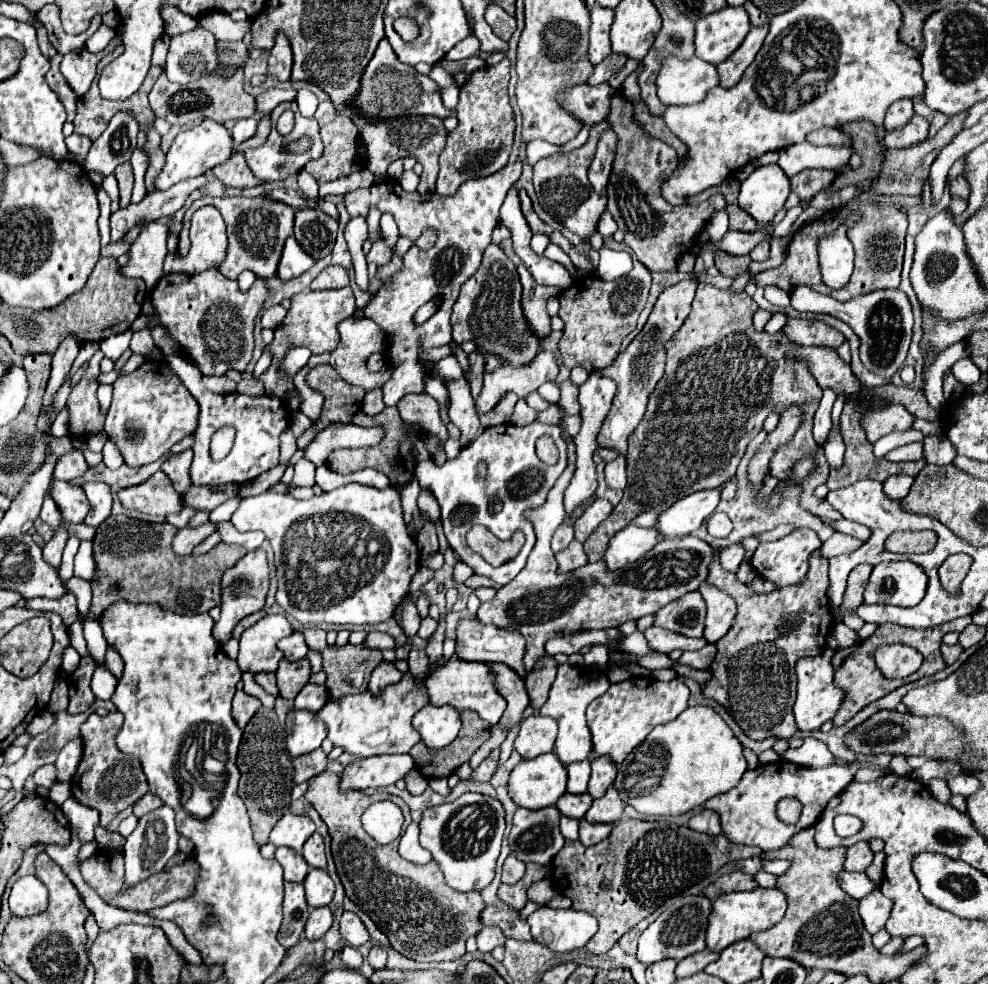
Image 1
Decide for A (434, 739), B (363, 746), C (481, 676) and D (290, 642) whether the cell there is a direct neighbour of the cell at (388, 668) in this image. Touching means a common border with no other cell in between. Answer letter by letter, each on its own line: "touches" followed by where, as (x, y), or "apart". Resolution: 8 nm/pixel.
A: apart
B: touches (386, 687)
C: apart
D: apart

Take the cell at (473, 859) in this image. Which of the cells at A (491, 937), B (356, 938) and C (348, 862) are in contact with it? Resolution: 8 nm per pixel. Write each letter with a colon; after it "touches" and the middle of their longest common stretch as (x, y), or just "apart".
A: apart
B: apart
C: touches (446, 881)

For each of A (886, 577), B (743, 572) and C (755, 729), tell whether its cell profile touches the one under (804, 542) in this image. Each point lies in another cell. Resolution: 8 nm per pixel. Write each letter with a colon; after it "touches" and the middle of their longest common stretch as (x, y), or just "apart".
A: apart
B: touches (754, 568)
C: touches (806, 575)

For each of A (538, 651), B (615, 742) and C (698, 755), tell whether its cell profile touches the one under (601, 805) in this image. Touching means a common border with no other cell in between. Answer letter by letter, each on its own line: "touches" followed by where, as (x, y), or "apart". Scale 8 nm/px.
A: apart
B: apart
C: touches (618, 793)

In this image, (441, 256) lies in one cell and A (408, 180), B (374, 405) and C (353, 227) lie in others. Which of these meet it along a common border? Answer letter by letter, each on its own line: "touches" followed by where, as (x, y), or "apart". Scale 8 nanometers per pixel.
A: touches (403, 188)
B: touches (382, 397)
C: touches (358, 215)

